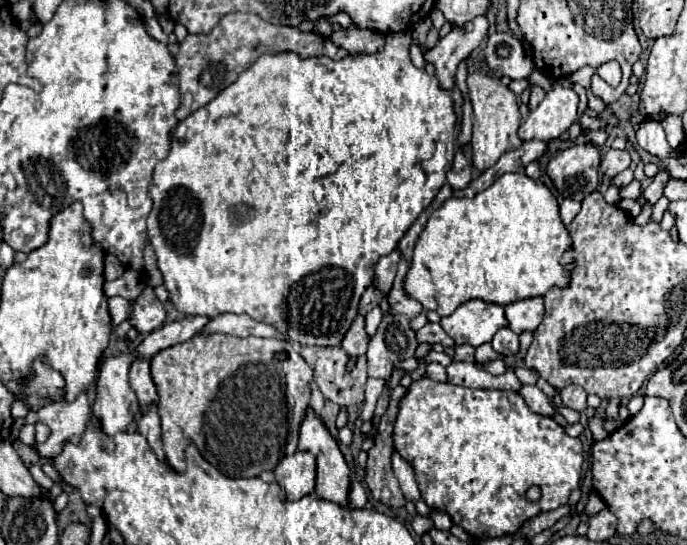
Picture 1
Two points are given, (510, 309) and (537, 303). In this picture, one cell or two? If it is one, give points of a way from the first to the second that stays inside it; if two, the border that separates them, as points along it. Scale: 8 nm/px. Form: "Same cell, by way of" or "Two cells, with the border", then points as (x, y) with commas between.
Same cell, by way of (523, 306)

